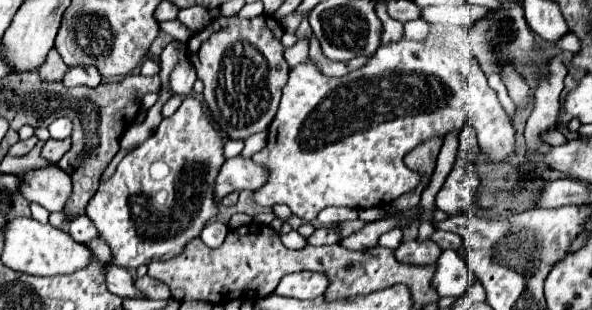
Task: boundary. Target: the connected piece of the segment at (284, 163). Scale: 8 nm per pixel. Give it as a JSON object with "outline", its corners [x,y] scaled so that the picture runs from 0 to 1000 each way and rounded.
{"outline":[[[738,74],[728,81],[728,100],[715,132],[681,119],[674,132],[650,139],[610,223],[573,255],[542,242],[522,190],[492,223],[485,274],[478,281],[468,371],[454,410],[451,468],[424,506],[427,519],[448,526],[458,545],[458,577],[451,597],[431,616],[431,648],[454,674],[478,655],[515,719],[529,713],[546,668],[559,661],[593,674],[654,661],[701,610],[711,584],[711,565],[684,539],[681,500],[728,435],[755,435],[765,416],[779,423],[792,384],[806,416],[809,481],[826,513],[840,526],[867,500],[867,397],[846,345],[836,294],[823,274],[819,235],[799,177],[765,158],[745,100],[752,100],[752,87]]]}

